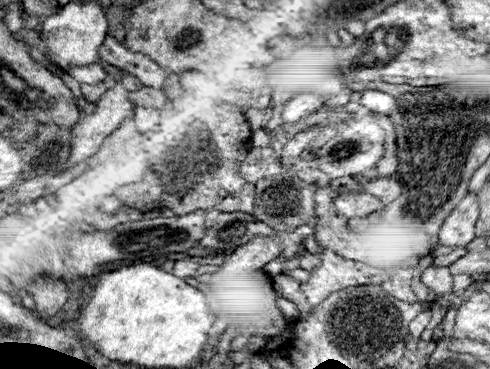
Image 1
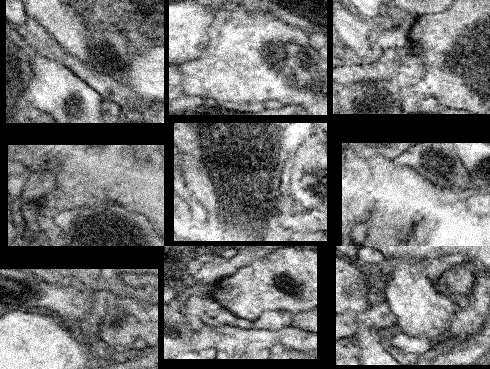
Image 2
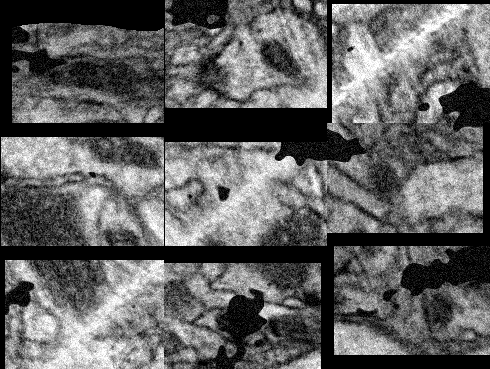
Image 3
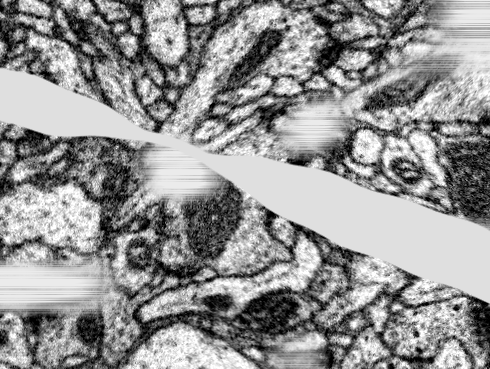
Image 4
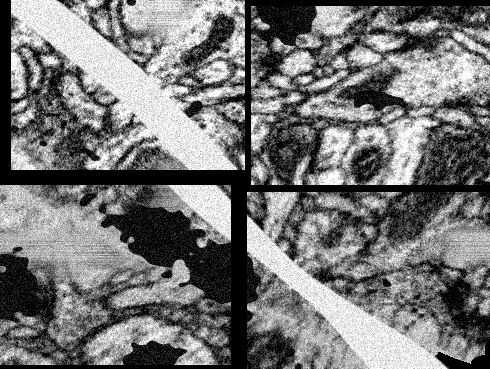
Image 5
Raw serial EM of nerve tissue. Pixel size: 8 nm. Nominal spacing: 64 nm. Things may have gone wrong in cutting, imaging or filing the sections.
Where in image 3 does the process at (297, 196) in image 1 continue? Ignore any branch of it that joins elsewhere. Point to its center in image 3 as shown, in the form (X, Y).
(176, 301)

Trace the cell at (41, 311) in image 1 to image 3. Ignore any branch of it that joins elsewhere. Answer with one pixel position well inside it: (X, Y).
(448, 310)

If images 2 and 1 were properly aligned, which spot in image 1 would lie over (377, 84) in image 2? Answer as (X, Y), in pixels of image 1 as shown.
(276, 183)

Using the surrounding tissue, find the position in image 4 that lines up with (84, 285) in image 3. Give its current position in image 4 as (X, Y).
(477, 209)

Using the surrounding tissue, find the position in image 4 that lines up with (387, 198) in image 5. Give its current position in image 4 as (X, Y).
(447, 188)

